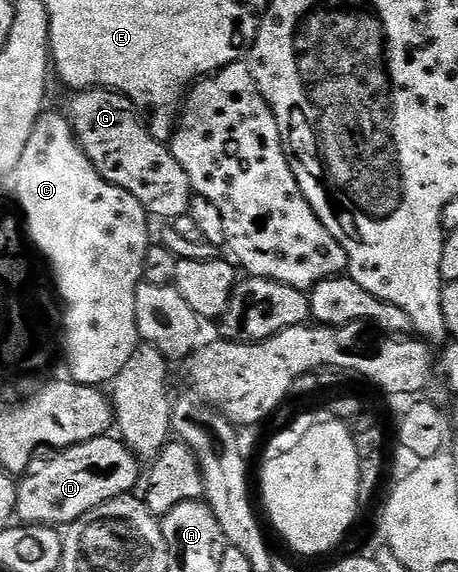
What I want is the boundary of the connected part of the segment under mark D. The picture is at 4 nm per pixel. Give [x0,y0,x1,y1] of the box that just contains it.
[16,436,141,528]

